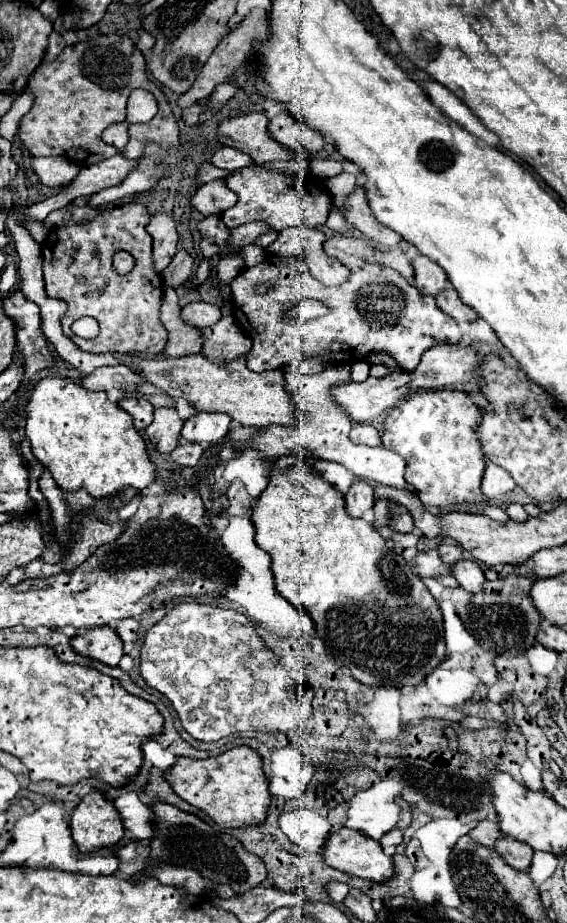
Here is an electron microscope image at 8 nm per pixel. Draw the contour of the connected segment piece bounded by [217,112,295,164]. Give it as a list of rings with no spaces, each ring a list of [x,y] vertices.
[[[247,112],[223,120],[217,128],[217,138],[225,146],[237,148],[251,156],[255,164],[275,160],[293,160],[295,154],[277,144],[267,132],[267,116],[263,112]]]

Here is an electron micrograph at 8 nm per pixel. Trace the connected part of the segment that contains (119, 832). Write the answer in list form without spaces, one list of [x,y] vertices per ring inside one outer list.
[[[99,790],[83,796],[71,814],[71,836],[81,854],[115,846],[123,838],[123,824],[113,802]]]

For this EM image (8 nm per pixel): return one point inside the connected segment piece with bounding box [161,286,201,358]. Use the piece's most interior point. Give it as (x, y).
(183, 339)

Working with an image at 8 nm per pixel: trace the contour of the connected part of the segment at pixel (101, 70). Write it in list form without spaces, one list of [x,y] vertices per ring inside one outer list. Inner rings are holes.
[[[109,34],[65,46],[55,60],[41,62],[29,80],[29,90],[35,100],[31,110],[21,118],[19,140],[31,156],[63,156],[79,168],[85,168],[113,154],[141,158],[145,146],[151,142],[161,148],[175,148],[179,144],[179,128],[173,120],[171,106],[157,84],[147,78],[145,58],[127,36]],[[135,88],[151,92],[159,104],[159,112],[147,124],[129,124],[129,142],[119,152],[115,146],[107,146],[101,134],[109,124],[125,122],[125,102]]]

